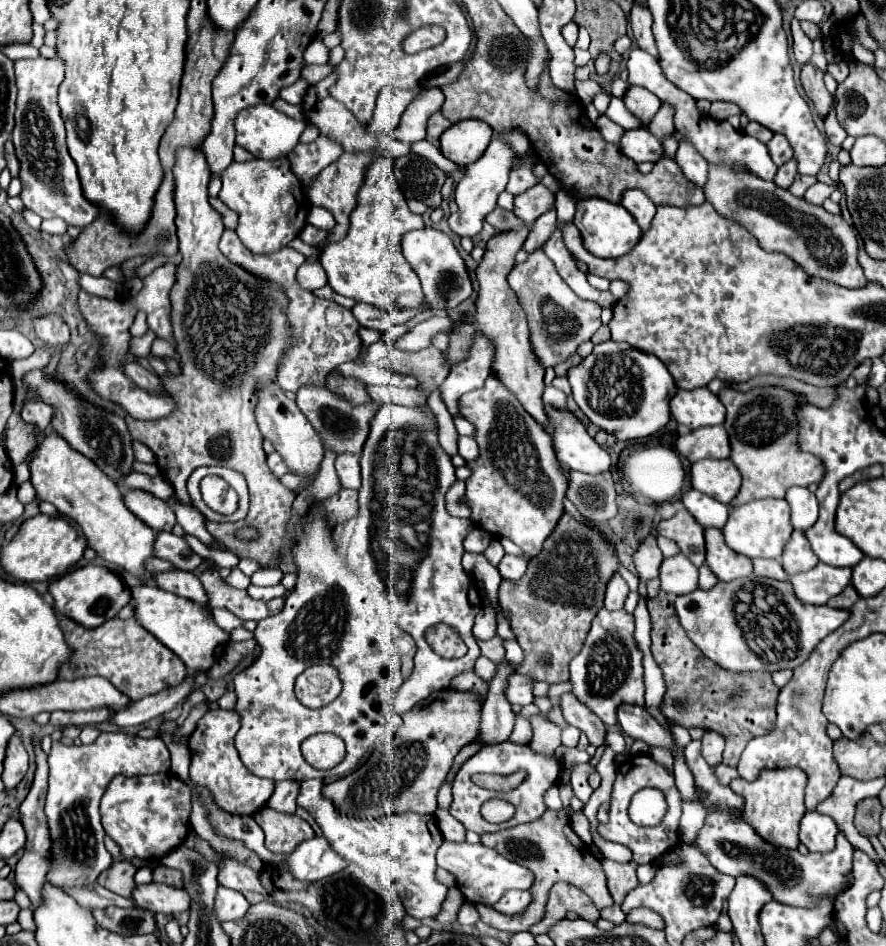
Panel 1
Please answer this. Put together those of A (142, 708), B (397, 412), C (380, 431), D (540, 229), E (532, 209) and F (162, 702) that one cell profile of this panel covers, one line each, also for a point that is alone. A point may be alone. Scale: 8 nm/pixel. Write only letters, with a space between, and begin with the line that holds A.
A F
B C
D
E

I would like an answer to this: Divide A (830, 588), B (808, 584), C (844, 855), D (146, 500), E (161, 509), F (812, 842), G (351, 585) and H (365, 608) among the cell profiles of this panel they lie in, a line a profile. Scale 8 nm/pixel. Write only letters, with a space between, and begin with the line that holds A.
A B
C
D E
F
G H

